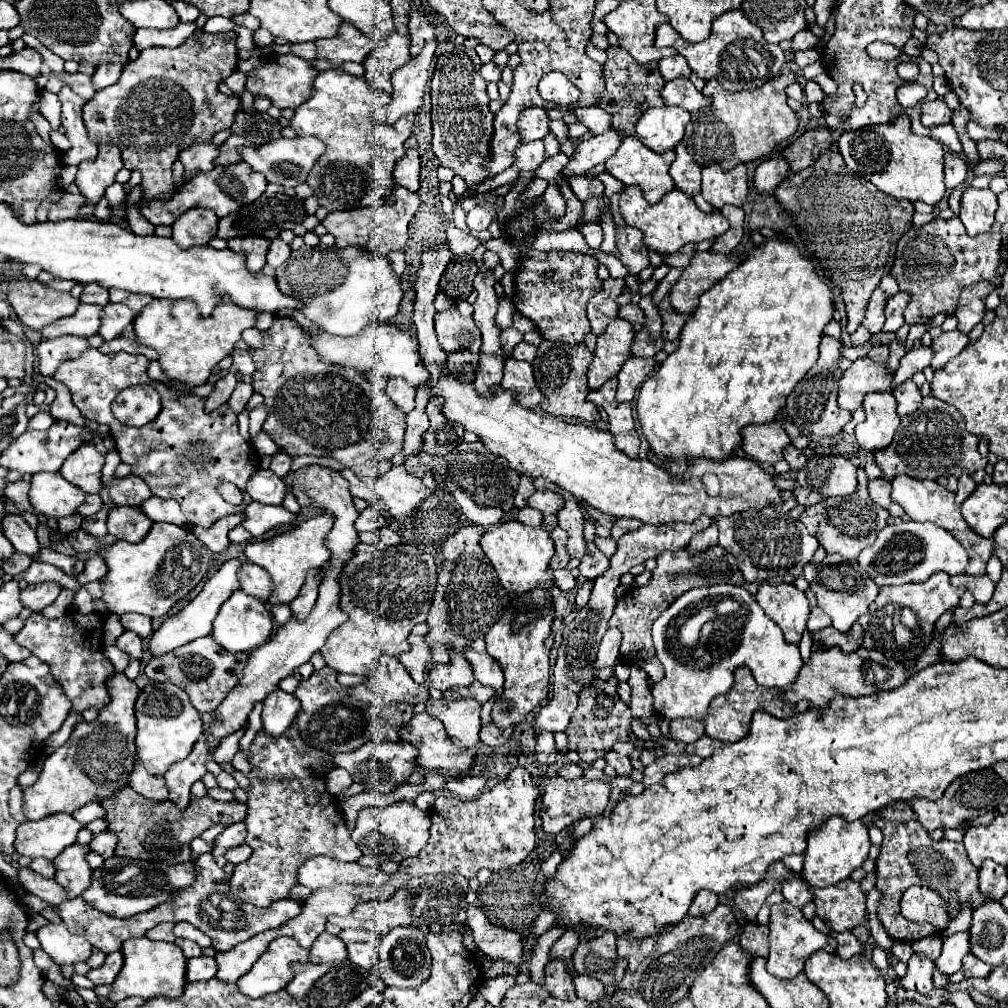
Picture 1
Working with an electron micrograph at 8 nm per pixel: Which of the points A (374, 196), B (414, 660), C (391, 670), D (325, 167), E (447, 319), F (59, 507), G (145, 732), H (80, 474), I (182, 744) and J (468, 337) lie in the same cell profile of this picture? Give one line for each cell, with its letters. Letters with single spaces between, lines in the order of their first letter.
A D
B
C
E J
F
G I
H

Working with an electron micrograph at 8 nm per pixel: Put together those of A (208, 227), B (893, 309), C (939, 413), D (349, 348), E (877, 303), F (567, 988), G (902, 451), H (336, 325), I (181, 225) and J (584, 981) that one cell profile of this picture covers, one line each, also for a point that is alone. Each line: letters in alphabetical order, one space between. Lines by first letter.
A I
B
C G
D
E
F
H
J

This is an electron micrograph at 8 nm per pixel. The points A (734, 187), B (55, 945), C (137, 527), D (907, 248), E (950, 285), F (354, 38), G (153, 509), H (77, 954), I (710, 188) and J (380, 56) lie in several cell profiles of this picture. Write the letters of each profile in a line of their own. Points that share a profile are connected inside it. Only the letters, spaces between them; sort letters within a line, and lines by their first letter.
A I
B H
C
D E
F
G
J

